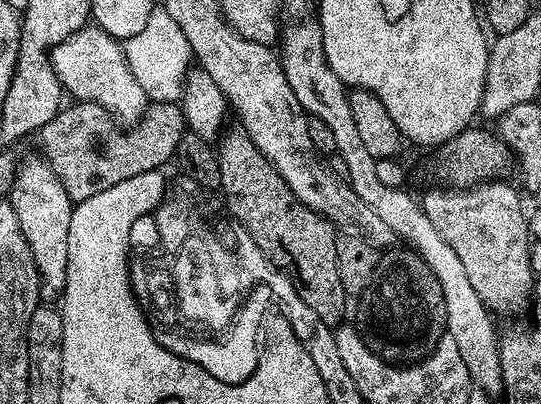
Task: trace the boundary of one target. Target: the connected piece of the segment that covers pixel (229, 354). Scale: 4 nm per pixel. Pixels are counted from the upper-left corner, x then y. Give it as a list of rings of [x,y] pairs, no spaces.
[[[262,283],[253,284],[242,304],[240,304],[237,314],[234,315],[233,321],[224,334],[218,337],[217,343],[198,347],[192,341],[184,341],[184,345],[166,345],[166,347],[170,351],[178,353],[178,355],[188,357],[188,359],[204,361],[204,365],[214,375],[218,375],[218,381],[222,381],[225,384],[233,384],[235,381],[240,381],[254,367],[254,359],[256,359],[254,343],[258,338],[261,338],[265,321],[274,305],[273,300],[274,294],[271,286]]]

